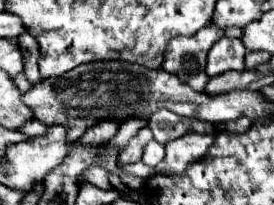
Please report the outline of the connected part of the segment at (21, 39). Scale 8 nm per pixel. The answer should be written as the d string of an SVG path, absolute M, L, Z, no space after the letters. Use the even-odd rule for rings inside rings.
M23 32L21 36L17 36L17 46L23 54L23 72L27 76L27 80L31 84L37 84L41 80L39 76L39 68L37 68L37 58L39 58L39 46L37 42L33 40L31 34Z

